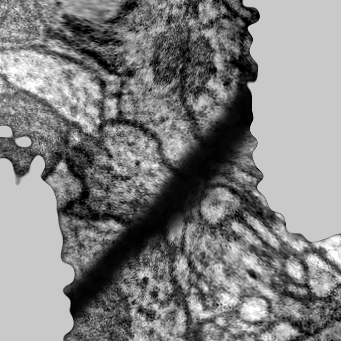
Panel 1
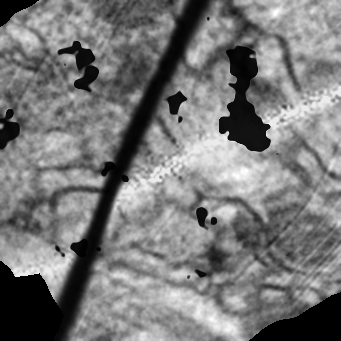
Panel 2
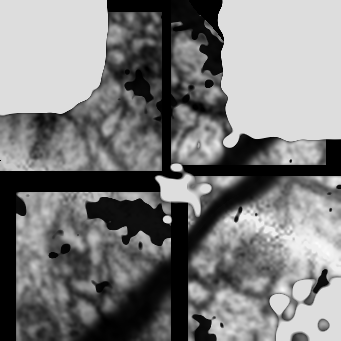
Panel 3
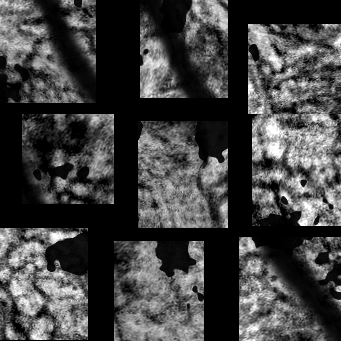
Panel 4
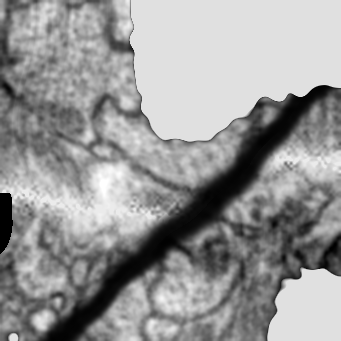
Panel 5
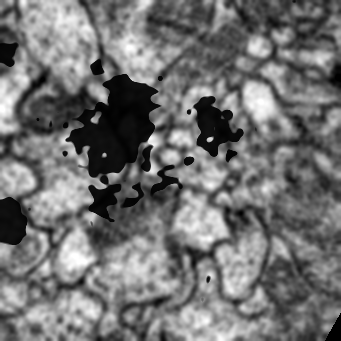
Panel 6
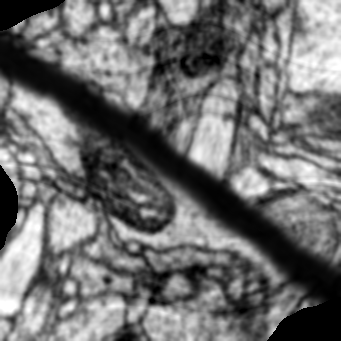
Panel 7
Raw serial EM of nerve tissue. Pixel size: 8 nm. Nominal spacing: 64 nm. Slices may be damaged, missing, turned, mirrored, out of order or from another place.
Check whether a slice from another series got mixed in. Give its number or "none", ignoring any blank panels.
7

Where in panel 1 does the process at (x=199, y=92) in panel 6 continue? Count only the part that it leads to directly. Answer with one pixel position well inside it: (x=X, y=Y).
(x=208, y=10)

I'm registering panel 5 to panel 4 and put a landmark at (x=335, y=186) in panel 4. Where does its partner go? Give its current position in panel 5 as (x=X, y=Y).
(x=157, y=314)

